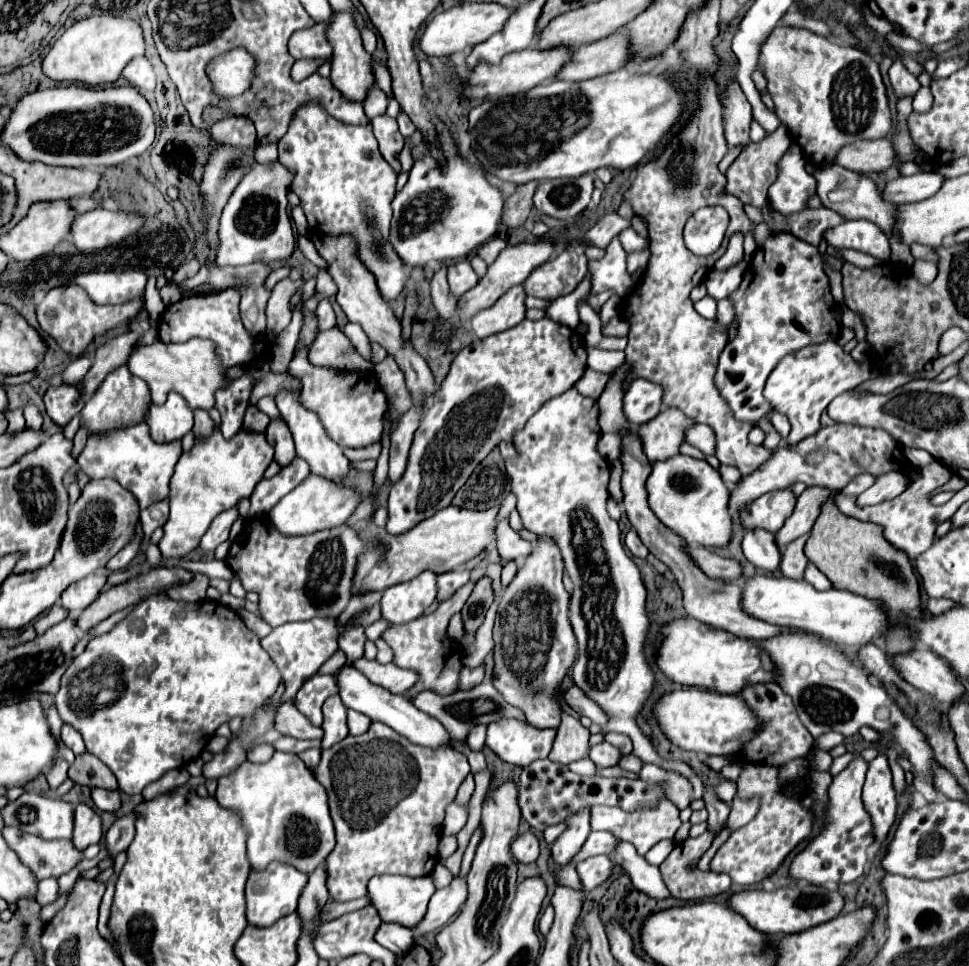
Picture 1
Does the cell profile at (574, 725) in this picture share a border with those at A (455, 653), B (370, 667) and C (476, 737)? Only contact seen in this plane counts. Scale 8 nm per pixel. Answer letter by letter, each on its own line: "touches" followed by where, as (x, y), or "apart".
A: apart
B: apart
C: apart

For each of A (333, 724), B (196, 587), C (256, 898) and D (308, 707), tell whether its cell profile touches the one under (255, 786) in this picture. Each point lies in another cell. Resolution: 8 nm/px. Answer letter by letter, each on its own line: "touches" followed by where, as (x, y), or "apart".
A: apart
B: apart
C: touches (281, 863)
D: apart

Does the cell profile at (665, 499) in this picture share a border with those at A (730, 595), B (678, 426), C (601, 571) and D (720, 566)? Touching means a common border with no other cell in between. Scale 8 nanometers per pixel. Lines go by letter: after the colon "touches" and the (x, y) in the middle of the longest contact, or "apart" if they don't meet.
A: touches (655, 513)
B: touches (665, 459)
C: apart
D: touches (699, 545)

